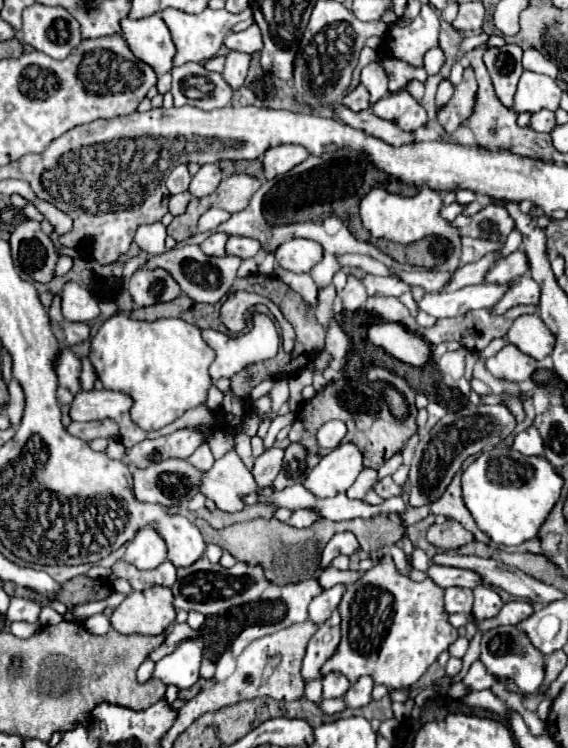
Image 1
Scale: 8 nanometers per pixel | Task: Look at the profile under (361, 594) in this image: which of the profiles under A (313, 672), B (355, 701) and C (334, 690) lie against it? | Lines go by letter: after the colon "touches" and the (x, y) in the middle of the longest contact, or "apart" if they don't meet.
A: touches (339, 642)
B: touches (365, 675)
C: touches (339, 673)

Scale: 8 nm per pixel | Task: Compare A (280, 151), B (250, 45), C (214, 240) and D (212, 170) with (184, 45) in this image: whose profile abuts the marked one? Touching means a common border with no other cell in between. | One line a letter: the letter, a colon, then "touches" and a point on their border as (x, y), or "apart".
A: apart
B: touches (224, 39)
C: apart
D: apart

